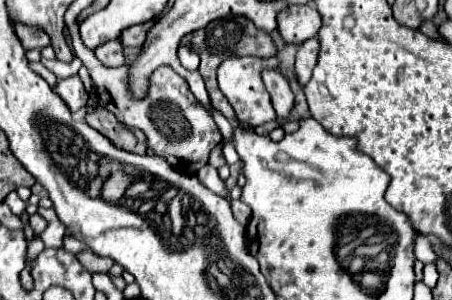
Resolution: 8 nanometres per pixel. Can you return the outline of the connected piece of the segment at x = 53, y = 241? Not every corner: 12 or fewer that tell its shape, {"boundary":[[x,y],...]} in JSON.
{"boundary":[[38,207],[38,213],[48,221],[40,235],[46,247],[62,247],[66,233],[56,211]]}

